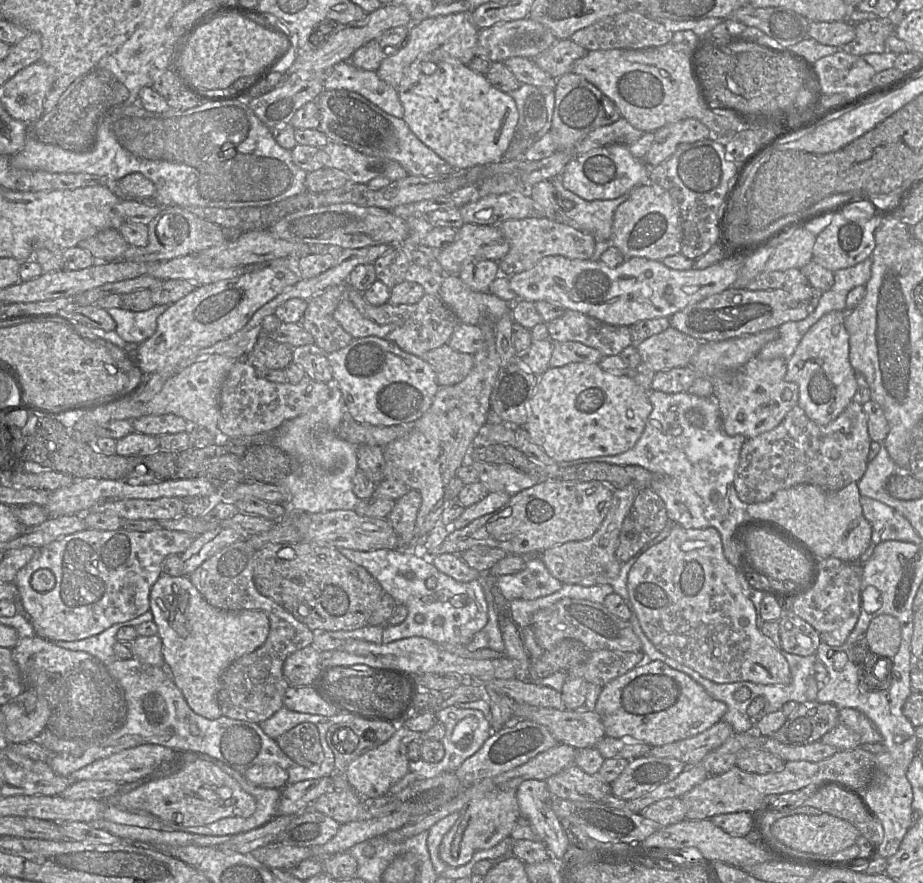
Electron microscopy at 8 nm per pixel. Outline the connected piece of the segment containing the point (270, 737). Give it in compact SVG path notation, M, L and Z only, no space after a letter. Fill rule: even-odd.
M151 609L146 613L119 622L102 633L77 641L55 642L58 646L72 651L83 651L98 658L107 665L111 676L124 690L127 704L126 721L123 726L107 738L95 741L63 739L45 729L35 740L46 747L52 754L48 761L52 770L61 776L68 777L71 773L121 751L144 744L156 744L168 747L176 752L195 752L213 757L234 770L245 773L254 765L278 765L288 772L288 784L330 776L334 772L334 754L326 741L328 729L335 724L354 719L353 716L341 711L334 716L312 715L291 711L282 707L273 716L258 723L235 720L221 716L216 720L206 719L189 707L183 693L175 685L166 667L156 667L142 664L136 658L120 660L115 657L114 644L117 642L117 632L125 626L138 626L153 620ZM313 723L318 730L324 760L319 765L301 766L301 760L296 756L296 763L291 760L276 743L276 739L298 724Z

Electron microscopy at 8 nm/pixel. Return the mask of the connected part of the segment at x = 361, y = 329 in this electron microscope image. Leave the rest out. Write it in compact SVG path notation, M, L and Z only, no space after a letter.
M344 297L334 311L334 318L353 338L377 336L387 338L391 331L388 325L379 325L364 317L353 303Z

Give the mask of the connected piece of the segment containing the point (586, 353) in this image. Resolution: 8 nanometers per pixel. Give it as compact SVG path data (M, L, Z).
M553 341L553 352L549 362L550 368L562 367L570 363L599 363L603 354L580 342Z

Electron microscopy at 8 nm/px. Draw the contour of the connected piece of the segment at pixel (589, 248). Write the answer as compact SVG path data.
M539 215L507 220L497 226L509 244L509 252L498 262L500 273L509 277L532 269L541 259L548 256L591 260L596 246L596 240L592 235Z

